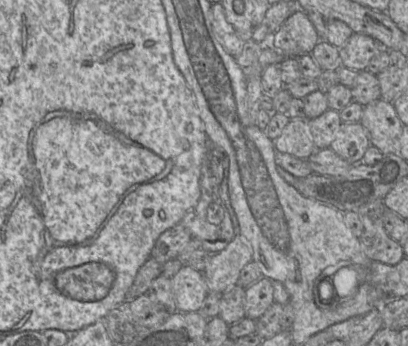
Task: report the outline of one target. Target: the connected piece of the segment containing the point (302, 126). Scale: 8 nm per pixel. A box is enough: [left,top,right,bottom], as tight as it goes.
[273,119,317,160]

